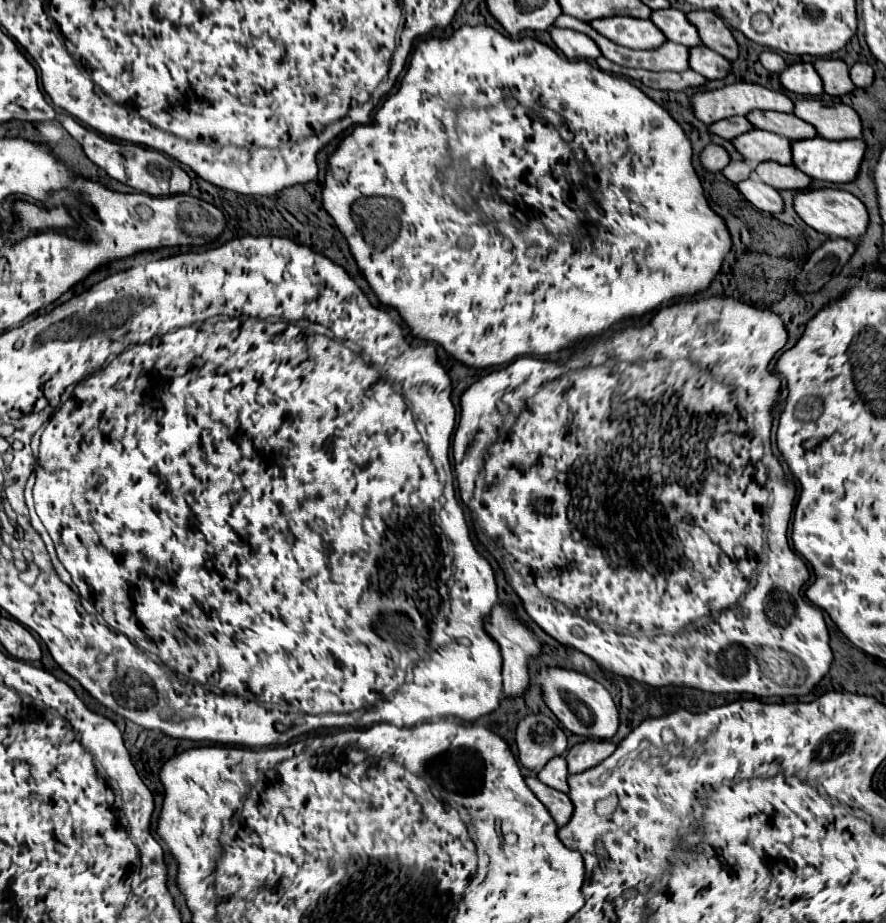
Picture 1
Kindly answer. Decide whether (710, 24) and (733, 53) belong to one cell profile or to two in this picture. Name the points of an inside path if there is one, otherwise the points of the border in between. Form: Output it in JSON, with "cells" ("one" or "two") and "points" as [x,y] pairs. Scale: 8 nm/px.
{"cells":"one","points":[[723,50]]}

